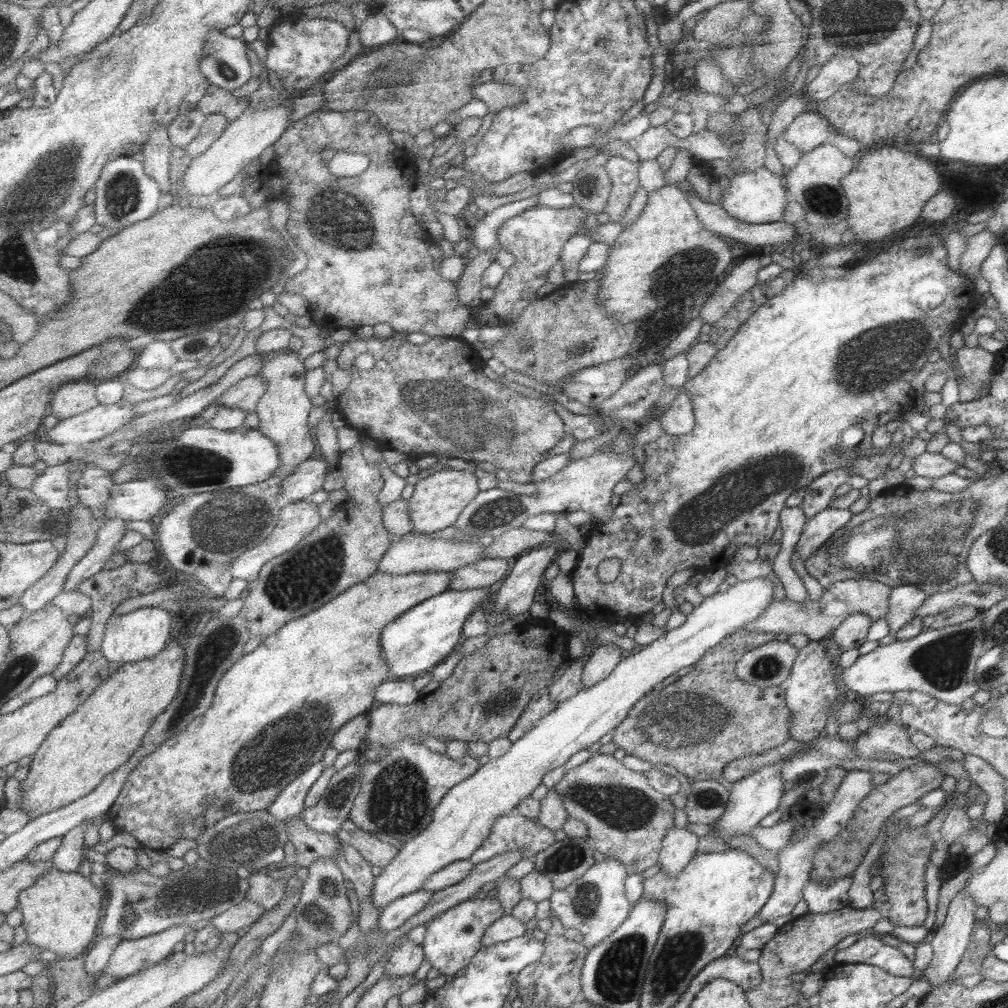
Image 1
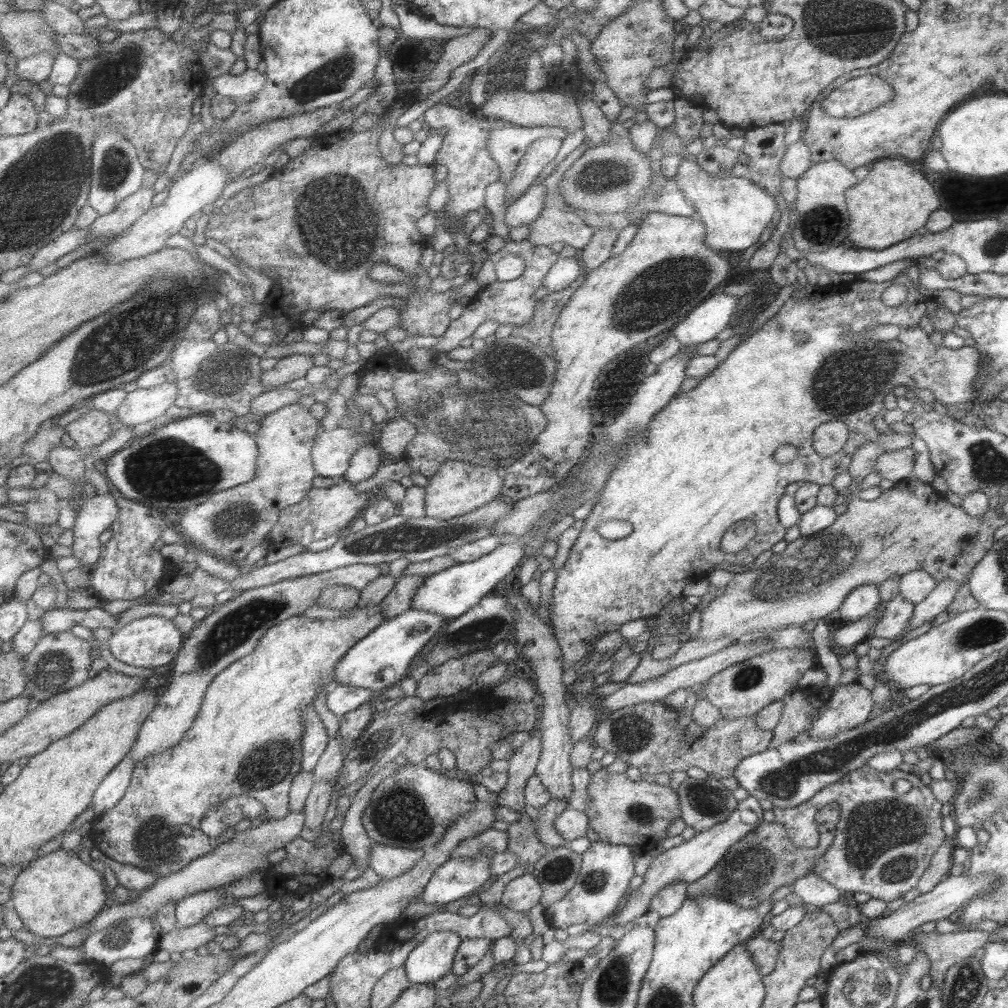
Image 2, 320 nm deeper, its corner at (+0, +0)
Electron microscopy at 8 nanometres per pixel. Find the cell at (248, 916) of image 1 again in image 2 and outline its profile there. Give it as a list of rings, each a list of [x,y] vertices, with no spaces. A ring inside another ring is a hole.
[[[201,922],[182,929],[177,928],[161,935],[159,949],[169,954],[195,950],[213,939],[215,932],[212,928],[213,926]]]

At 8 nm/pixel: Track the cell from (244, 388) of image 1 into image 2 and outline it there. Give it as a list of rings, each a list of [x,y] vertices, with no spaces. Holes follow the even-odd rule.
[[[293,354],[279,358],[271,370],[259,375],[259,384],[266,386],[285,386],[286,383],[305,377],[305,373],[313,367],[311,355]]]

